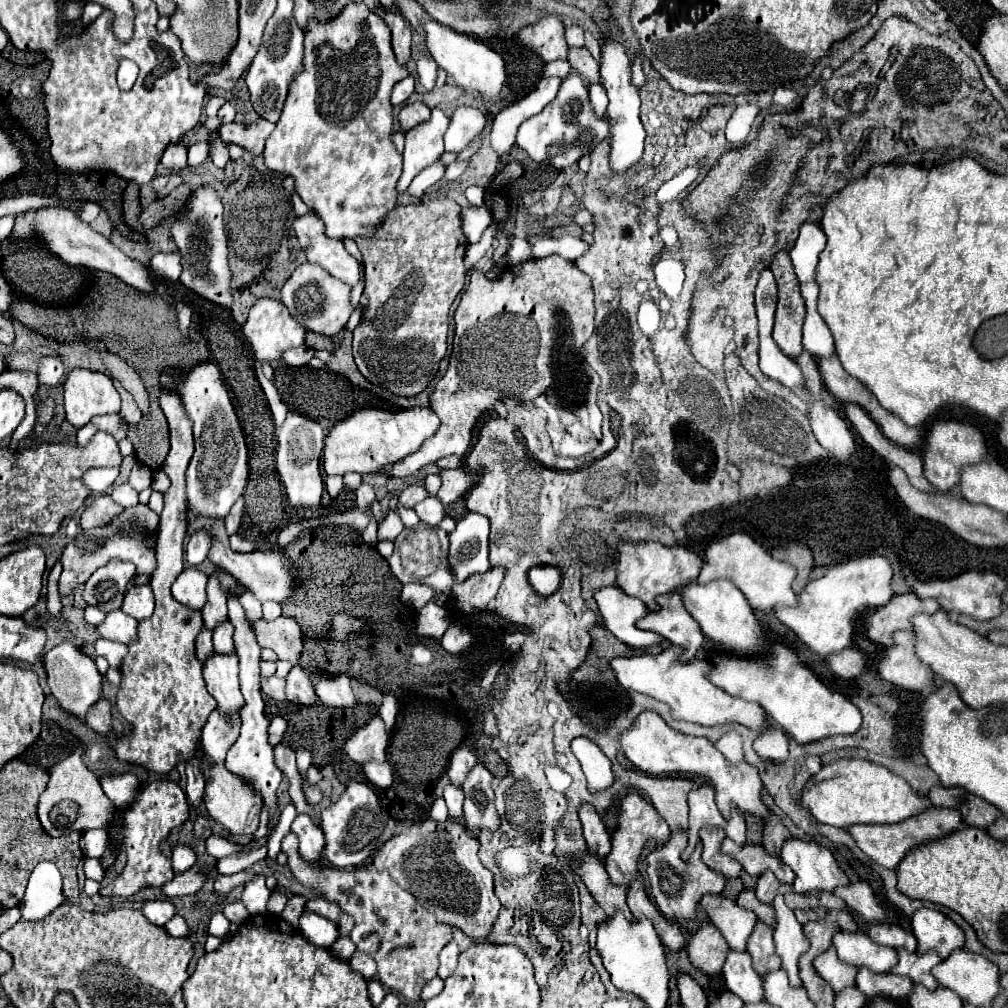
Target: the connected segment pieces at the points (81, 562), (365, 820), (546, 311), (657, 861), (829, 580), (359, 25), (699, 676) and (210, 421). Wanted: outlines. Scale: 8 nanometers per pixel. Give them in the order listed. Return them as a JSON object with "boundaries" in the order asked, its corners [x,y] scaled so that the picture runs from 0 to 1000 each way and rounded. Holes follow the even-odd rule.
{"boundaries":[[[[136,500],[132,504],[122,506],[118,512],[110,516],[110,520],[104,520],[102,524],[82,526],[78,528],[63,546],[63,569],[59,573],[59,585],[61,589],[70,589],[76,581],[84,579],[84,575],[104,558],[112,554],[120,554],[126,558],[132,558],[136,563],[136,571],[152,571],[156,556],[154,556],[154,544],[148,542],[148,536],[152,536],[158,528],[158,512],[146,504],[146,500]]],[[[350,776],[334,796],[318,802],[318,821],[322,827],[320,851],[332,861],[348,861],[356,859],[370,843],[378,841],[378,837],[390,829],[392,813],[380,806],[372,786],[364,778]]],[[[547,252],[543,256],[527,256],[515,264],[503,264],[491,278],[485,278],[479,270],[469,268],[465,272],[465,280],[457,292],[457,300],[451,308],[451,335],[449,349],[445,355],[445,365],[441,373],[434,379],[428,391],[428,405],[438,415],[438,423],[426,438],[422,438],[414,450],[404,452],[398,460],[390,460],[390,464],[382,464],[386,472],[406,472],[412,470],[418,462],[434,458],[445,450],[463,450],[469,438],[471,423],[477,415],[491,409],[491,399],[499,395],[511,395],[515,399],[531,397],[537,393],[545,381],[549,379],[549,359],[547,351],[553,339],[553,321],[559,321],[564,331],[568,331],[568,341],[574,345],[584,337],[590,327],[588,321],[590,304],[588,304],[588,284],[582,272],[578,272],[568,260]],[[551,308],[557,310],[557,317],[551,313]]],[[[668,827],[664,831],[664,837],[652,839],[642,849],[642,867],[646,873],[646,887],[648,887],[650,899],[666,915],[688,913],[693,893],[699,887],[715,887],[719,881],[719,873],[715,873],[715,869],[711,869],[711,865],[703,865],[703,861],[699,861],[697,853],[695,853],[695,837],[691,837],[684,855],[676,853],[676,845],[680,843],[680,839],[682,839],[680,827]]],[[[854,552],[838,560],[826,562],[816,573],[805,575],[793,589],[793,603],[773,603],[769,611],[783,621],[795,637],[799,637],[805,647],[820,653],[846,641],[846,611],[856,605],[868,605],[882,599],[888,591],[886,583],[886,563],[880,552]]],[[[346,2],[326,24],[307,20],[303,28],[301,69],[287,81],[279,117],[265,137],[261,157],[267,169],[293,177],[295,192],[305,204],[313,206],[313,212],[322,222],[324,234],[336,238],[342,234],[368,234],[382,212],[392,206],[392,183],[400,169],[400,157],[388,143],[390,105],[386,91],[404,73],[404,65],[396,65],[390,54],[386,26],[360,2]]],[[[666,641],[664,645],[650,651],[636,649],[636,651],[626,651],[626,653],[610,653],[606,655],[606,663],[610,665],[610,671],[618,683],[644,688],[646,692],[664,698],[668,712],[689,716],[695,720],[715,720],[715,718],[731,716],[751,726],[761,722],[761,708],[753,698],[727,692],[703,675],[701,667],[705,665],[705,661],[701,659],[701,655],[691,653],[678,659],[674,655],[674,649],[676,649],[676,643]]],[[[205,359],[191,365],[178,381],[178,391],[184,409],[188,411],[188,415],[191,415],[193,431],[193,450],[186,464],[188,506],[195,508],[201,514],[223,516],[229,502],[237,492],[241,492],[241,486],[245,482],[247,452],[239,421],[219,379],[215,361]]]]}

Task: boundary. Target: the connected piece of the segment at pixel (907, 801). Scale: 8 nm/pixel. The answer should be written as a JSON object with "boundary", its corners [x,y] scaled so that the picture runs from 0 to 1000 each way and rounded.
{"boundary":[[[828,754],[824,758],[818,758],[811,770],[807,770],[795,786],[795,800],[814,817],[822,817],[822,819],[830,819],[830,821],[842,821],[846,817],[888,817],[894,813],[900,813],[902,810],[908,810],[912,806],[916,806],[920,802],[920,794],[910,790],[904,780],[888,770],[886,766],[882,766],[880,762],[860,756],[860,754]]]}

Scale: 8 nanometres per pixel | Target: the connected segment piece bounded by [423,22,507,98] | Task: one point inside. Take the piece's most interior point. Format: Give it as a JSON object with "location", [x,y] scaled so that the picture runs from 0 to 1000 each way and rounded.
{"location":[467,64]}

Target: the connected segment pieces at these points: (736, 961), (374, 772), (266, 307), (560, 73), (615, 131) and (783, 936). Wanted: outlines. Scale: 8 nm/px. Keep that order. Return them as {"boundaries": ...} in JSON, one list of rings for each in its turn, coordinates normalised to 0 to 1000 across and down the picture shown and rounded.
{"boundaries":[[[[723,944],[717,970],[721,980],[733,988],[739,996],[753,996],[759,992],[757,972],[751,968],[751,964],[745,958],[745,948],[741,944]]],[[[384,756],[382,758],[362,758],[360,766],[366,772],[366,776],[378,784],[382,784],[390,778],[390,764]]],[[[257,296],[249,308],[247,308],[247,315],[241,323],[241,331],[245,333],[245,337],[251,343],[253,353],[259,359],[267,359],[267,357],[275,357],[275,353],[281,347],[287,345],[295,345],[303,339],[303,325],[287,312],[287,308],[283,306],[283,302],[279,302],[277,298],[269,298],[269,296]]],[[[551,60],[541,63],[541,75],[553,75],[557,79],[561,79],[566,71],[566,63],[563,60]]],[[[602,36],[596,56],[596,77],[604,95],[604,105],[600,111],[600,119],[604,121],[604,169],[606,173],[618,173],[638,155],[640,129],[634,119],[634,91],[626,83],[626,63],[620,46]]],[[[777,889],[767,893],[767,901],[771,905],[771,921],[769,925],[769,938],[771,948],[777,954],[777,962],[783,966],[783,974],[789,980],[795,980],[793,970],[793,950],[803,942],[803,933],[799,933],[797,919],[791,915],[787,903],[783,903],[777,895]]]]}

